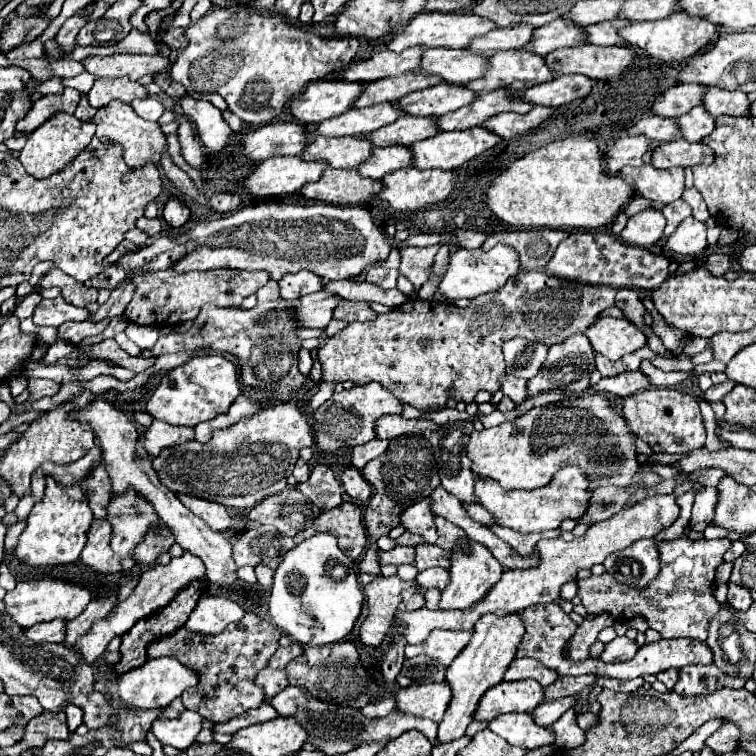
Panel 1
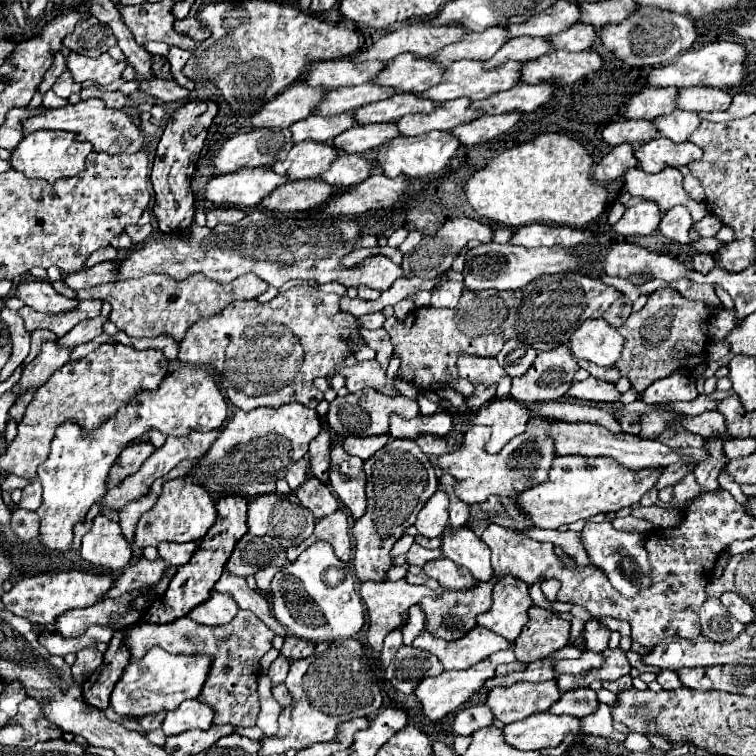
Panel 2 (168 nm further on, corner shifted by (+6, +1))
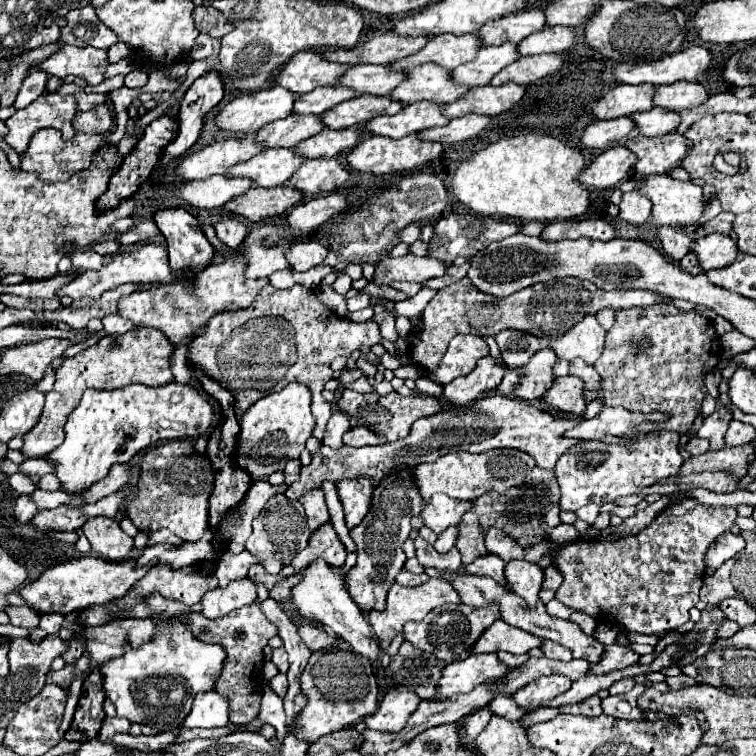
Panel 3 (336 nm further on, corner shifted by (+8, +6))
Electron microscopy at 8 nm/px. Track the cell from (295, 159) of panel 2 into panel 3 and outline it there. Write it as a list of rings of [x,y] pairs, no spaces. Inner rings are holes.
[[[263,149],[249,161],[233,165],[233,169],[229,169],[227,175],[251,179],[255,187],[269,189],[285,185],[303,161],[305,157],[295,155],[291,149]]]

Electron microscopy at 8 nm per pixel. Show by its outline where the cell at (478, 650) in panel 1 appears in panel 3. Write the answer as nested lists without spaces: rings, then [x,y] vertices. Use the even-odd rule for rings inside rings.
[[[513,559],[505,567],[505,577],[507,577],[507,583],[517,583],[517,595],[523,597],[529,607],[537,603],[539,599],[537,593],[545,579],[545,573],[537,563]]]

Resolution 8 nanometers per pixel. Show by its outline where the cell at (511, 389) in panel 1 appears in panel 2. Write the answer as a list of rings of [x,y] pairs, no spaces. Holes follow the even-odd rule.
[[[461,354],[459,356],[459,376],[467,378],[469,382],[479,382],[483,386],[497,386],[507,372],[497,364],[495,358],[479,358]]]

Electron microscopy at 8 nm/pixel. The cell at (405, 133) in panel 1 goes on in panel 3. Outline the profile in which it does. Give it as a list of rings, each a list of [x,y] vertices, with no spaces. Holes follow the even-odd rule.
[[[323,129],[321,133],[301,141],[301,145],[297,145],[293,151],[301,157],[307,159],[331,159],[337,157],[341,151],[349,151],[357,145],[359,141],[359,131],[355,129]]]

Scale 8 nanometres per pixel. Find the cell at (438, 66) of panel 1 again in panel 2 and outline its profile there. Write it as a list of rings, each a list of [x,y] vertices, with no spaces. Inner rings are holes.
[[[399,54],[389,60],[385,70],[375,78],[375,84],[393,86],[397,92],[421,94],[437,86],[443,78],[443,68],[433,58],[415,58],[413,54]]]

